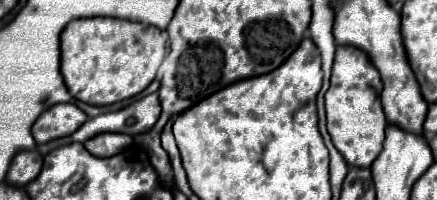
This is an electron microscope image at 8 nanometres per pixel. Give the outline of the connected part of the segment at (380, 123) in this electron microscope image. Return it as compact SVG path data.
M339 45L331 71L331 87L325 93L327 131L343 159L353 167L371 167L383 149L387 119L381 107L381 77L367 55L355 47Z

